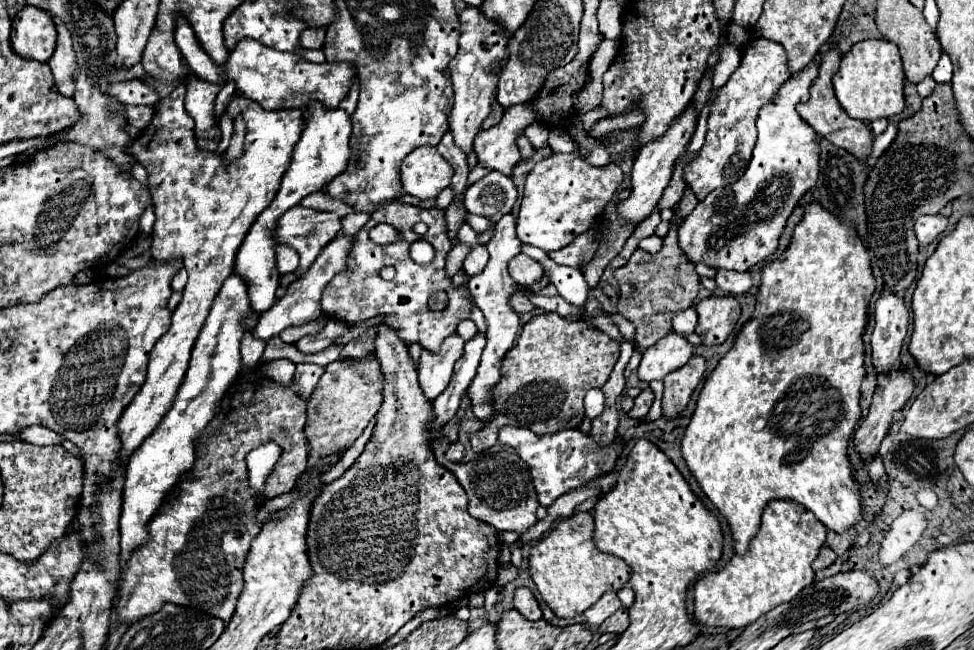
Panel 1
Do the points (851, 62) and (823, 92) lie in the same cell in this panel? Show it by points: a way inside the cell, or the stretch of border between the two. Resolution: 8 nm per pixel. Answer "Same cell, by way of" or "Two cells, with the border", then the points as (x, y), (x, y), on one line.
Two cells, with the border (842, 55), (839, 71), (832, 79), (835, 94), (843, 110), (851, 118), (856, 118), (869, 124)

